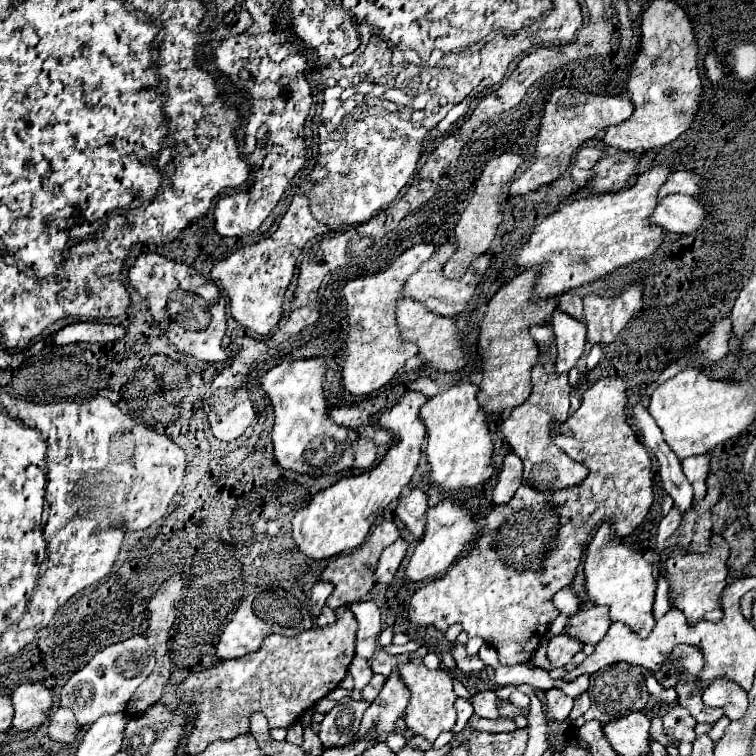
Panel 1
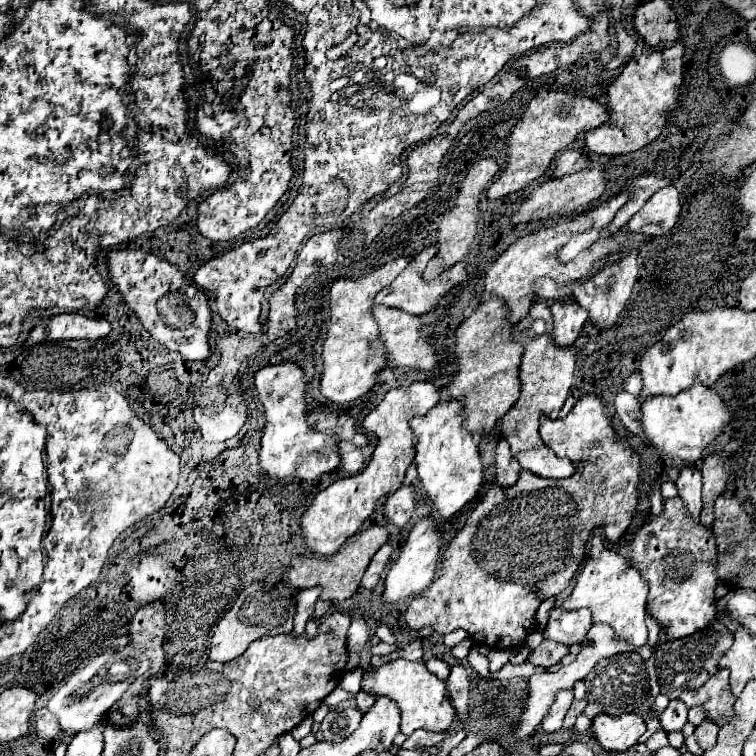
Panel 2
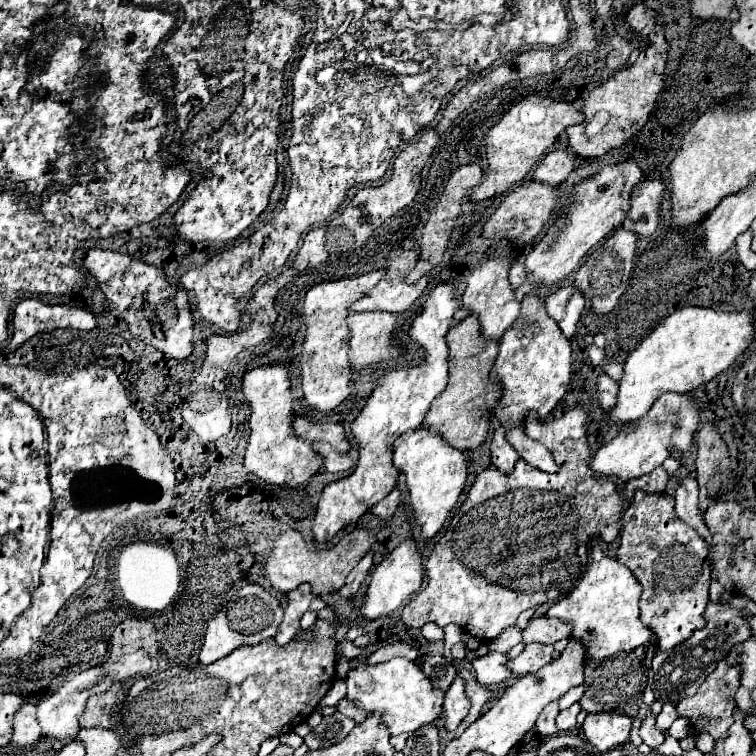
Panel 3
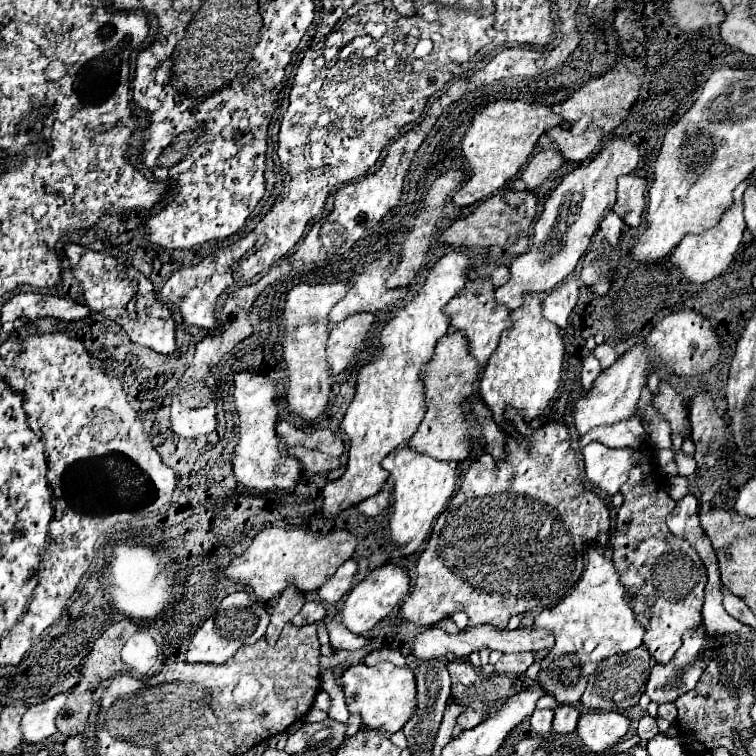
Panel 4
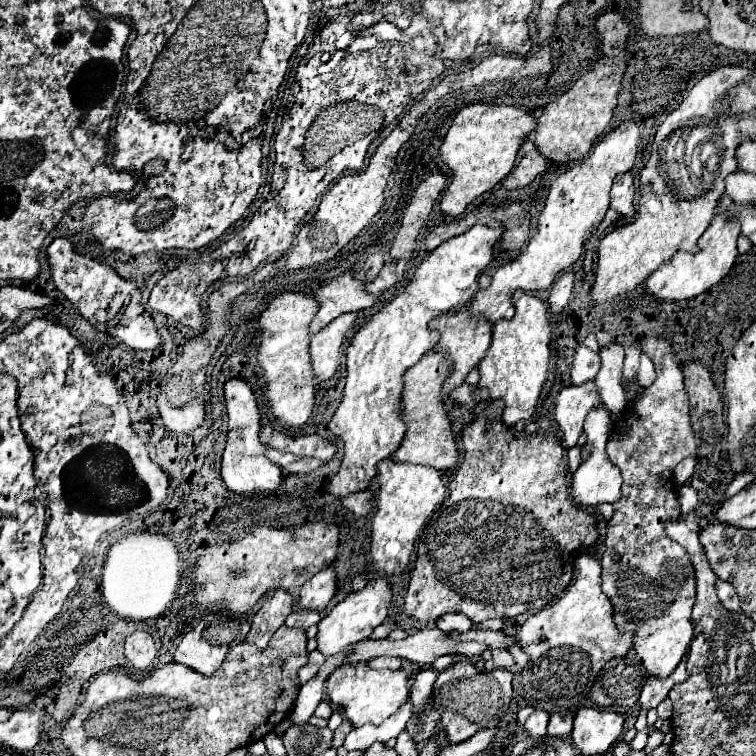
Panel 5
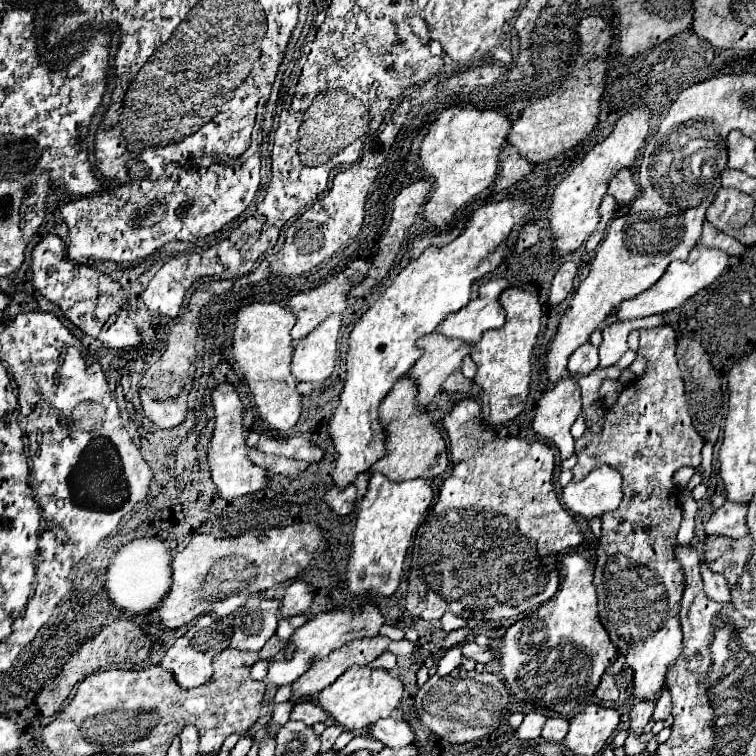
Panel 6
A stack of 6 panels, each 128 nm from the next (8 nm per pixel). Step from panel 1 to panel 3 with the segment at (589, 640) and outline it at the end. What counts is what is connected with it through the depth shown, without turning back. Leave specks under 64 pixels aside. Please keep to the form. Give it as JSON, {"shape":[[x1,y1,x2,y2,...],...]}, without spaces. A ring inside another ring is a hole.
{"shape":[[532,618,528,628,522,630,522,642,524,644,532,644,532,642,554,644,562,638,570,638,570,632,572,632,572,626,564,624,562,620]]}

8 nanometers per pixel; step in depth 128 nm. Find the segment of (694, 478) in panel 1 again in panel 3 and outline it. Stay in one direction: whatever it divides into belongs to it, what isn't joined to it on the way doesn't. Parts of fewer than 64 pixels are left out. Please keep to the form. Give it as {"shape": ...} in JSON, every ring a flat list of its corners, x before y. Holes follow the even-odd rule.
{"shape":[[684,478,674,494,676,498,676,516,692,526,702,538,704,542,708,544,708,548,712,548,712,538,710,538,710,532,704,524,704,518,702,518,702,512,698,510,698,482,694,478]]}

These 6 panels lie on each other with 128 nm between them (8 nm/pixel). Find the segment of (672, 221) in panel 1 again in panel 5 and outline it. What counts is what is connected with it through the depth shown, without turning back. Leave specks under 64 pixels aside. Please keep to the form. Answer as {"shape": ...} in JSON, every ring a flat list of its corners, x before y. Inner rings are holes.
{"shape":[[630,172,616,176,612,184,612,200,610,206,620,212,622,216,632,216,634,214,634,176]]}

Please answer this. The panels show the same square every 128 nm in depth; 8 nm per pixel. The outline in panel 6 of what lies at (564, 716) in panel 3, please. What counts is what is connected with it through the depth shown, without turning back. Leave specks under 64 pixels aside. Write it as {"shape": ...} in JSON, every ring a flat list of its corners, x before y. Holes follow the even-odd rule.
{"shape":[[554,716,554,718,546,720,546,724,542,728,542,738,548,742,560,744,566,738,566,732,568,732,568,718]]}

